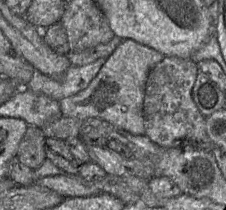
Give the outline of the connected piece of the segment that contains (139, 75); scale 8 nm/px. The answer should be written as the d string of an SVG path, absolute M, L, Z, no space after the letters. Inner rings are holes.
M123 39L95 78L83 90L59 100L60 115L99 118L133 135L145 135L143 99L151 69L165 58L160 52L132 39Z

